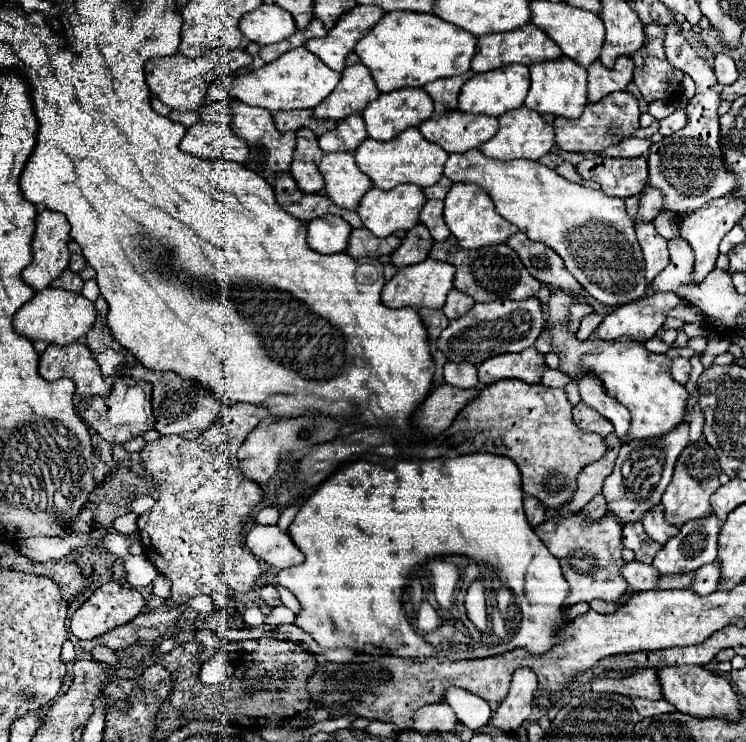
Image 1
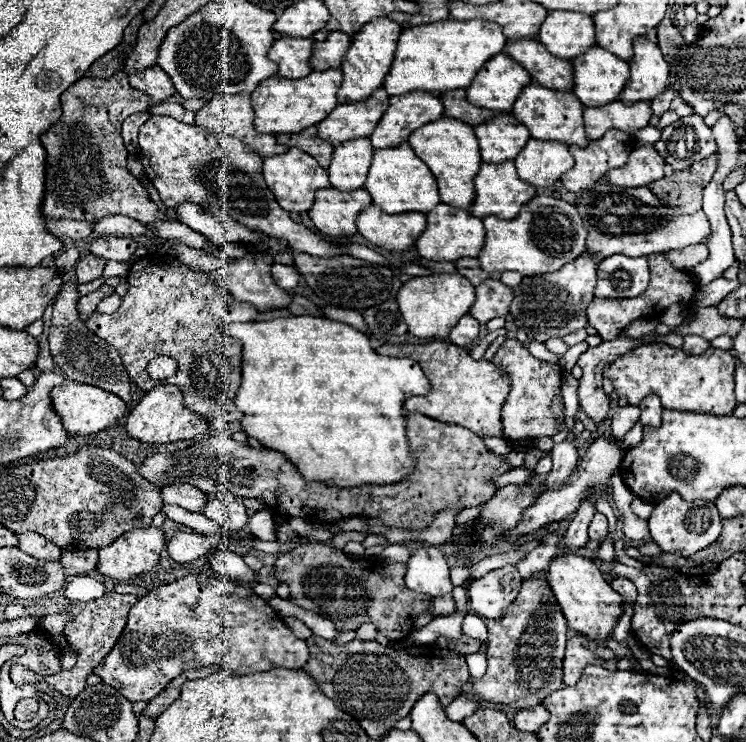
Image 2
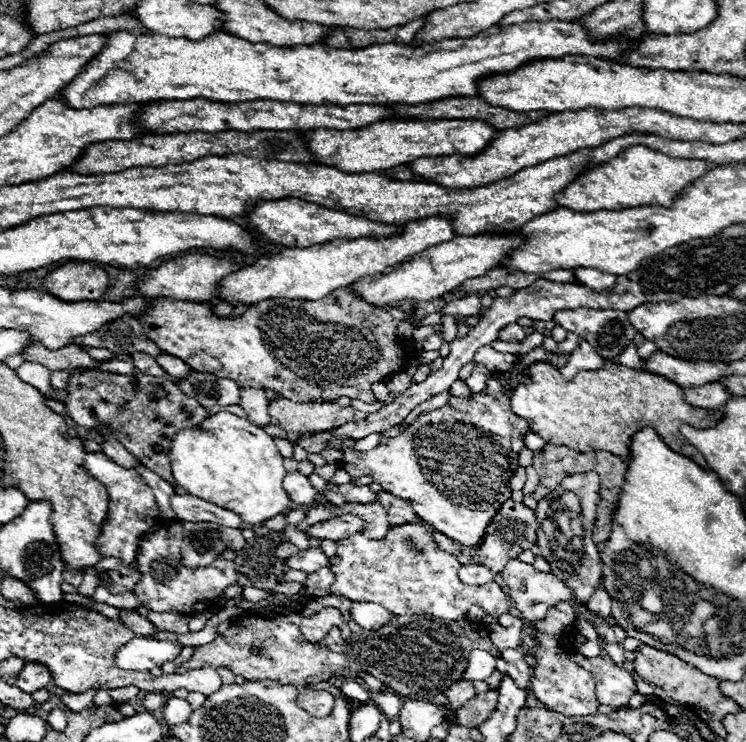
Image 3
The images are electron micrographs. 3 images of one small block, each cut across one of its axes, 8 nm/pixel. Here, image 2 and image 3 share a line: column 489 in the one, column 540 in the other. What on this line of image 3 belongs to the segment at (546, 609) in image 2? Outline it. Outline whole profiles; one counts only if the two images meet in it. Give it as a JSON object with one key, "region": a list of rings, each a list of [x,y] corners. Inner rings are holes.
{"region":[[[560,602],[554,608],[550,608],[548,616],[536,624],[536,630],[540,632],[540,644],[534,650],[534,676],[532,676],[532,692],[534,696],[546,704],[548,710],[562,712],[564,716],[590,716],[598,710],[598,698],[596,698],[596,682],[592,674],[578,664],[574,664],[566,656],[564,640],[570,638],[570,630],[574,628],[574,610],[568,602]]]}

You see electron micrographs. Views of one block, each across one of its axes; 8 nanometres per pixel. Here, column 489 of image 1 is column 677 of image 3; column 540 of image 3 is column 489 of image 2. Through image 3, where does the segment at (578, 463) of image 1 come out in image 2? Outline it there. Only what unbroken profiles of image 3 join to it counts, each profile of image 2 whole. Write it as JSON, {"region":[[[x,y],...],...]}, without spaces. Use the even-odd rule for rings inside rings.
{"region":[[[432,342],[422,346],[382,344],[380,348],[376,348],[376,352],[396,358],[412,358],[420,362],[424,374],[430,378],[432,392],[428,396],[408,398],[404,402],[404,408],[408,412],[418,412],[438,422],[464,426],[478,436],[502,438],[500,410],[510,392],[508,374],[502,368],[496,368],[492,362],[486,360],[472,360],[464,348],[456,348],[450,342]]]}

